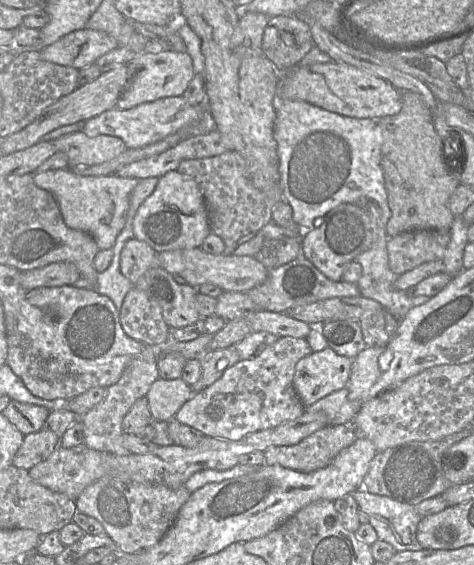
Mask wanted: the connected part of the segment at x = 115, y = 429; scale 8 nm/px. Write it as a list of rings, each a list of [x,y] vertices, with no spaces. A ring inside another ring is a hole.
[[[144,345],[141,353],[133,358],[124,370],[119,381],[106,388],[105,398],[84,415],[78,416],[78,420],[84,424],[83,444],[97,451],[109,452],[120,456],[130,454],[122,445],[123,418],[138,399],[146,396],[151,385],[158,378],[156,348]]]

